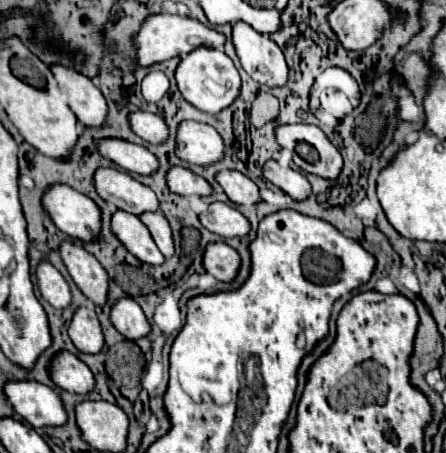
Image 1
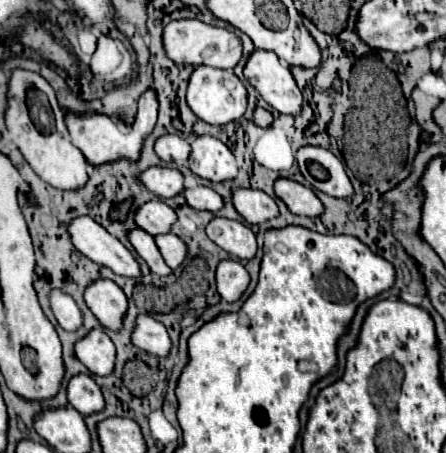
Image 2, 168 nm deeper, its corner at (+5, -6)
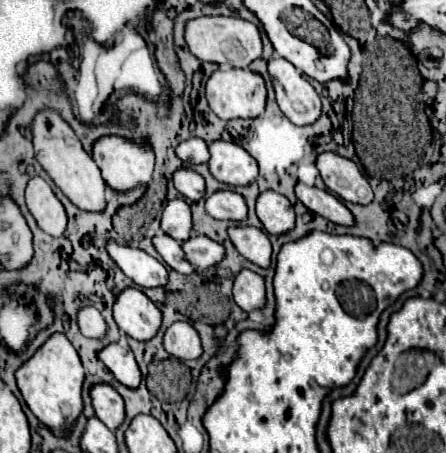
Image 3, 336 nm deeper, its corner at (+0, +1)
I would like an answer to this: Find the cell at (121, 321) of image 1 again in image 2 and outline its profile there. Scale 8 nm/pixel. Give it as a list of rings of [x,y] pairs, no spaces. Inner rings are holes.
[[[141,314],[137,318],[137,330],[133,334],[133,344],[155,356],[169,356],[169,350],[171,350],[167,328],[155,318],[151,318],[149,314]]]

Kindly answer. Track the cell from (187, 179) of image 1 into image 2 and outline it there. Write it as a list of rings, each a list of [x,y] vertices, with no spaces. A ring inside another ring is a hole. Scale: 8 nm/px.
[[[207,186],[187,188],[183,192],[183,196],[187,198],[187,204],[191,208],[195,208],[195,210],[207,210],[207,212],[213,212],[213,214],[219,212],[223,208],[223,204],[225,204],[223,198],[215,190],[207,188]]]

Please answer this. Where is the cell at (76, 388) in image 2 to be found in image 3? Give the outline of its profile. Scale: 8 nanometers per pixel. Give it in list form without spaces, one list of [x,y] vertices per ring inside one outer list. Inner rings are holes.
[[[96,383],[90,389],[90,399],[96,417],[114,431],[124,421],[124,401],[108,383]]]

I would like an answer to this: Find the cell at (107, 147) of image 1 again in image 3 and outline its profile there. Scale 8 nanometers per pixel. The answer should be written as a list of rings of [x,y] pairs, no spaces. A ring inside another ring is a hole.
[[[176,169],[172,173],[172,183],[178,193],[182,193],[186,199],[200,199],[204,195],[204,179],[200,173],[192,169]]]

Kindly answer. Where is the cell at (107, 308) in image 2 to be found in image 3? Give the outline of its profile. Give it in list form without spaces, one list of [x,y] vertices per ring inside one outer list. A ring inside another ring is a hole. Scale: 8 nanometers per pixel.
[[[126,287],[116,295],[112,313],[116,325],[138,341],[152,339],[162,321],[160,309],[136,287]]]

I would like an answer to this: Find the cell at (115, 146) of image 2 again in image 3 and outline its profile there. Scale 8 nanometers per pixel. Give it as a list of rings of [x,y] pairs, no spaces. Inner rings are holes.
[[[104,135],[94,141],[92,145],[92,159],[102,171],[104,181],[116,189],[116,191],[126,191],[138,185],[144,185],[152,179],[152,169],[154,169],[154,151],[150,143],[136,143],[126,137],[118,135]]]

